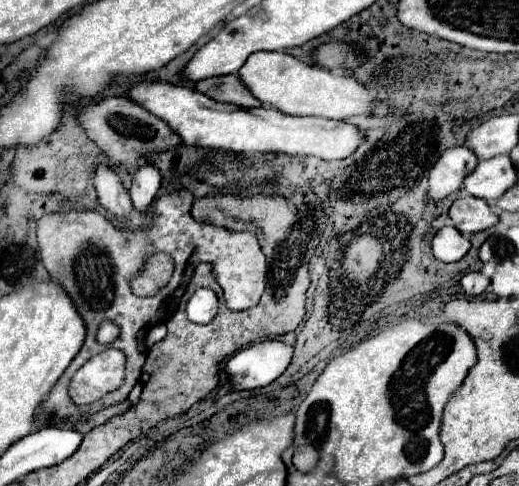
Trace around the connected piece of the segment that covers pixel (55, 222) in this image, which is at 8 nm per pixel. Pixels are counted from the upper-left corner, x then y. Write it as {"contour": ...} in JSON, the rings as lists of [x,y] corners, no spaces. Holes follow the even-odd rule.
{"contour":[[[189,190],[165,194],[157,198],[153,206],[153,224],[139,230],[115,228],[103,214],[87,208],[51,212],[37,222],[41,260],[49,270],[49,274],[73,298],[79,314],[87,324],[85,344],[75,356],[75,360],[69,364],[69,368],[61,374],[57,384],[53,386],[49,398],[45,400],[45,410],[39,416],[37,428],[43,426],[43,416],[47,412],[57,414],[59,418],[87,420],[97,410],[123,402],[129,396],[133,386],[139,382],[141,368],[145,364],[145,356],[147,356],[145,334],[149,332],[149,328],[167,322],[175,314],[179,300],[185,294],[185,288],[191,282],[197,264],[201,262],[215,264],[215,276],[225,290],[227,306],[231,310],[245,310],[259,302],[265,290],[265,280],[263,280],[265,256],[257,244],[257,236],[253,232],[235,232],[235,230],[225,230],[221,226],[201,224],[191,216],[191,204],[193,204],[193,194]],[[155,252],[167,252],[175,260],[175,272],[169,284],[161,288],[161,292],[155,298],[137,298],[129,288],[129,280],[141,270],[143,262]],[[103,320],[117,324],[121,330],[119,338],[111,344],[99,344],[95,340],[99,324]],[[105,348],[119,348],[127,356],[125,362],[127,372],[123,384],[119,386],[119,394],[107,394],[105,398],[93,404],[79,406],[69,398],[67,392],[69,380],[79,370],[79,366],[83,366],[91,356],[103,352]]]}

